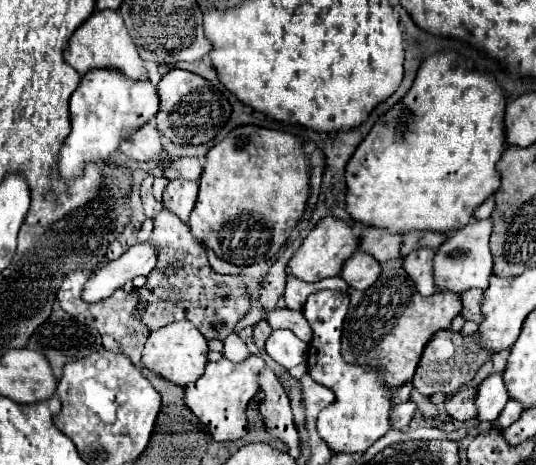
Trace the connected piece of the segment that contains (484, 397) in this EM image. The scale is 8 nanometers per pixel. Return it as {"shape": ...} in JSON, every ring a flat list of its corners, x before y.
{"shape":[[502,373,490,375,486,381,482,381,478,385,478,397,476,397,476,405,478,405,478,421,494,421,498,419,500,411,504,409,508,401,508,391,504,387,502,381]]}

